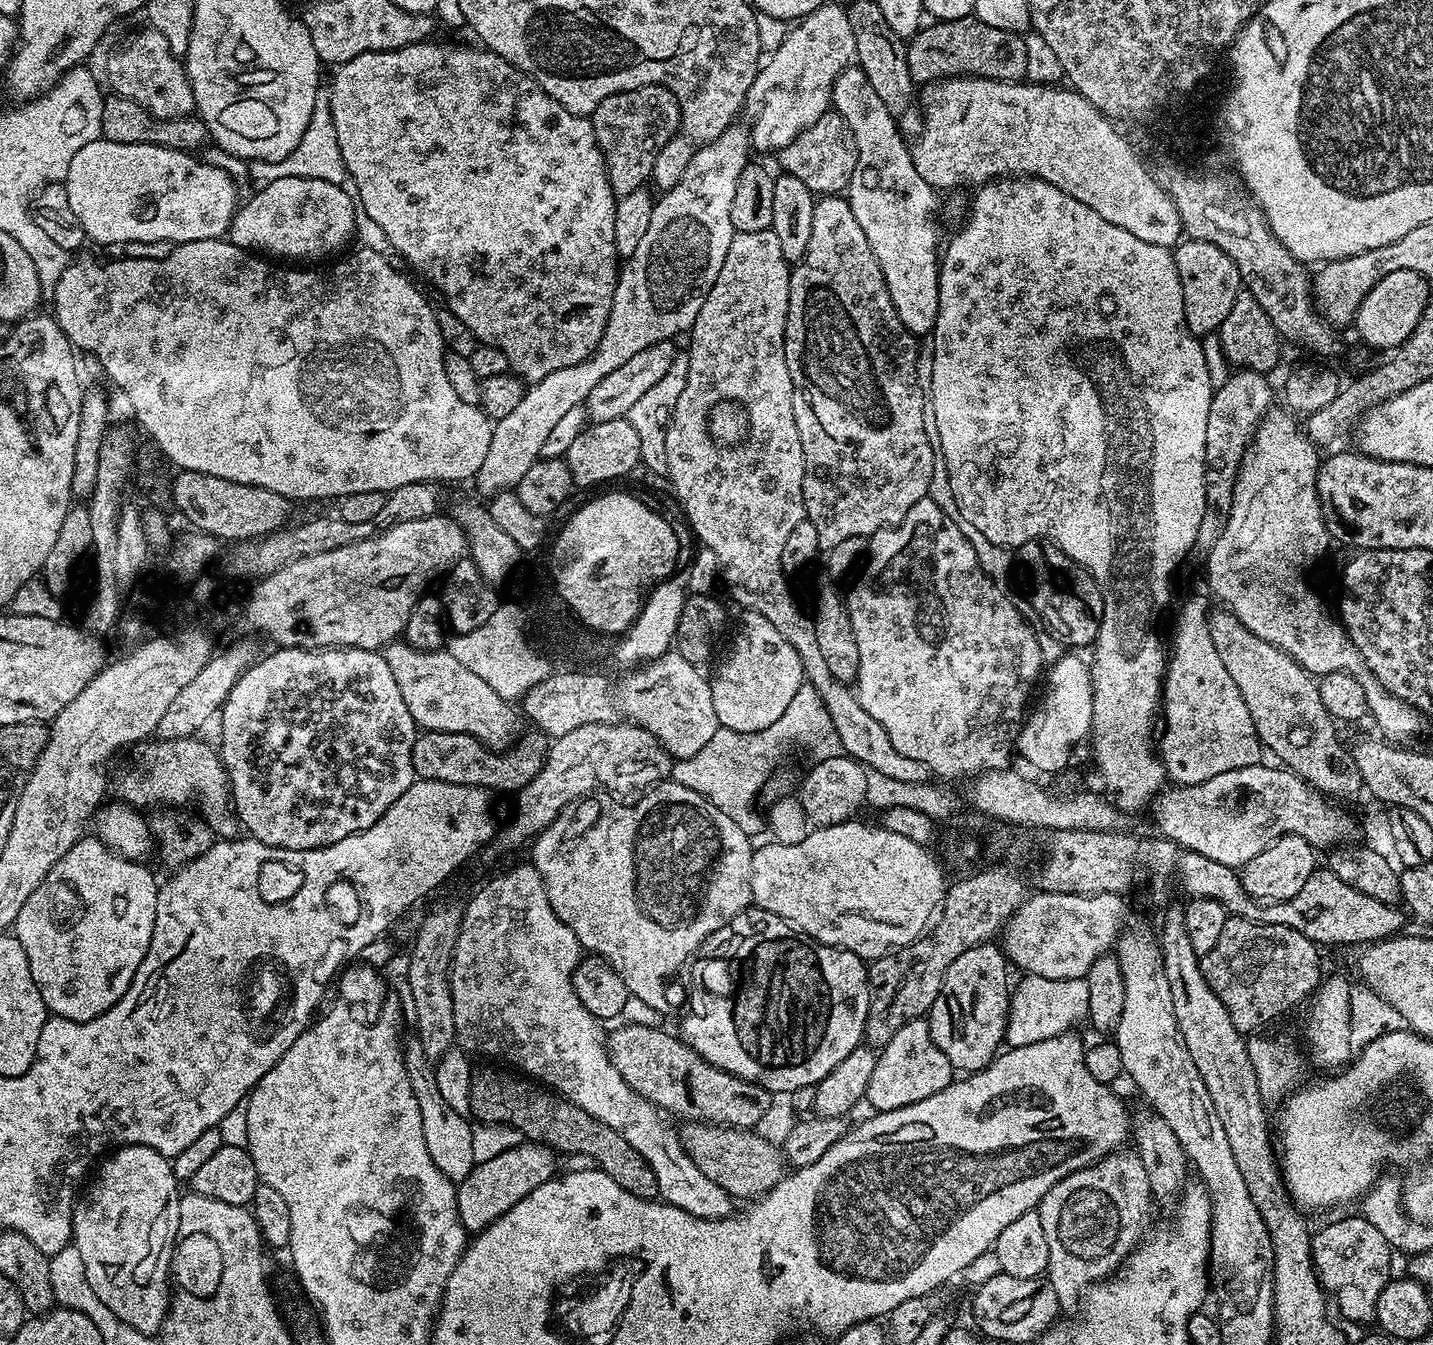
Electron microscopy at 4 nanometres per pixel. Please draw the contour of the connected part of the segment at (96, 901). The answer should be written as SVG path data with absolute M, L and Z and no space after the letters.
M99 838L84 839L77 839L69 852L45 874L44 880L25 899L14 921L14 935L18 938L18 942L22 942L22 950L26 950L26 962L30 962L30 974L34 974L34 982L42 994L42 1002L48 1007L49 1013L67 1020L76 1020L80 1024L98 1018L103 1012L114 1007L122 998L122 994L126 994L138 966L142 966L142 958L146 958L146 950L150 946L150 938L154 934L154 914L160 893L158 880L152 877L151 870L146 866L147 863L124 859L119 851L109 848Z

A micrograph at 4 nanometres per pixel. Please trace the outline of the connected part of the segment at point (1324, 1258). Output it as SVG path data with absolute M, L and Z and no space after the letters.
M1363 1214L1344 1216L1312 1236L1312 1261L1320 1284L1334 1304L1336 1299L1341 1312L1356 1324L1371 1325L1375 1321L1378 1298L1393 1275L1392 1257L1391 1245Z

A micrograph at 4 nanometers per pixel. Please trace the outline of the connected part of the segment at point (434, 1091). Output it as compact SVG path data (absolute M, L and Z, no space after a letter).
M415 1034L409 1036L409 1040L405 1039L402 1044L404 1065L406 1074L410 1078L410 1086L415 1090L418 1098L418 1110L422 1110L422 1134L426 1134L426 1150L430 1150L430 1158L434 1158L434 1166L438 1166L438 1170L442 1170L442 1174L446 1174L448 1180L459 1182L466 1178L466 1174L470 1174L474 1163L473 1125L468 1124L467 1115L456 1112L454 1106L450 1106L450 1102L442 1098L442 1090L438 1090L435 1071L424 1054L419 1036Z

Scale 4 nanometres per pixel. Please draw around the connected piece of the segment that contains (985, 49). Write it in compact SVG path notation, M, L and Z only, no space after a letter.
M975 15L928 23L914 33L906 44L910 74L917 85L947 80L949 76L981 76L987 80L1005 82L1020 82L1025 79L1027 46L1021 33L998 30L998 26L982 22Z

